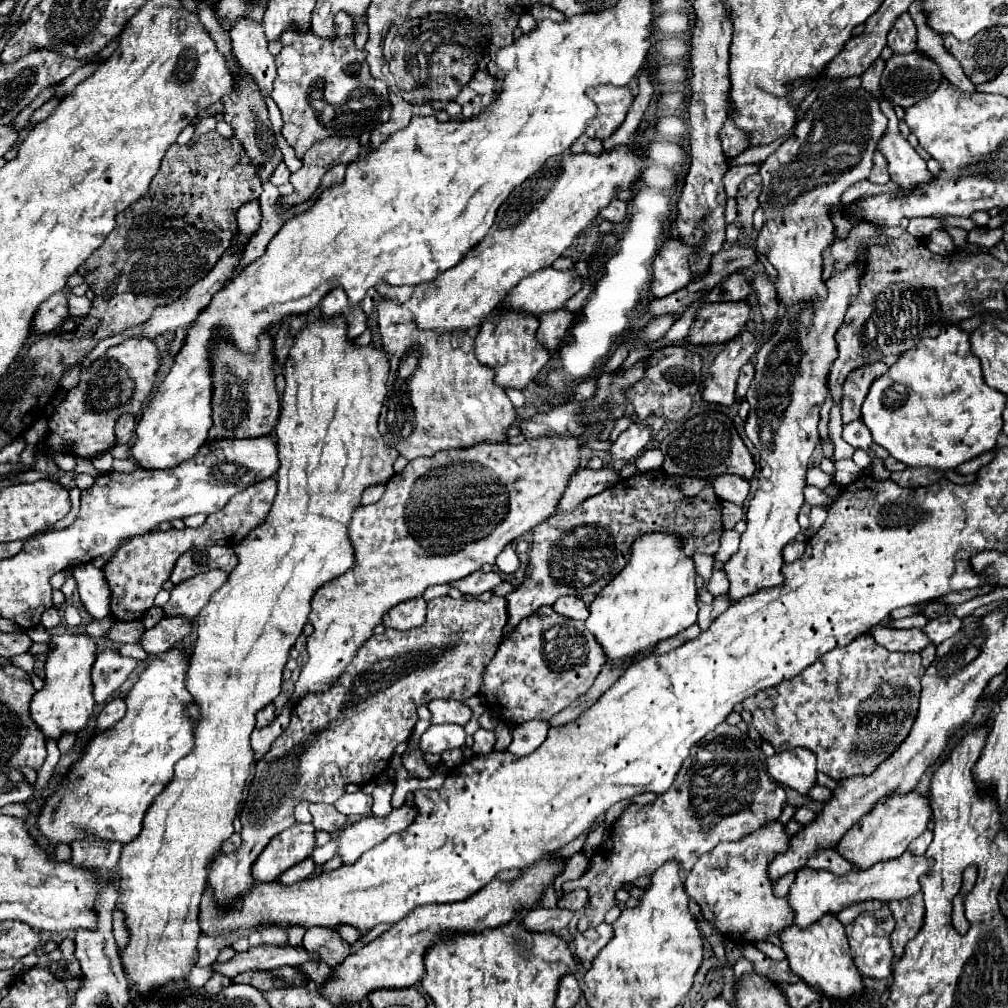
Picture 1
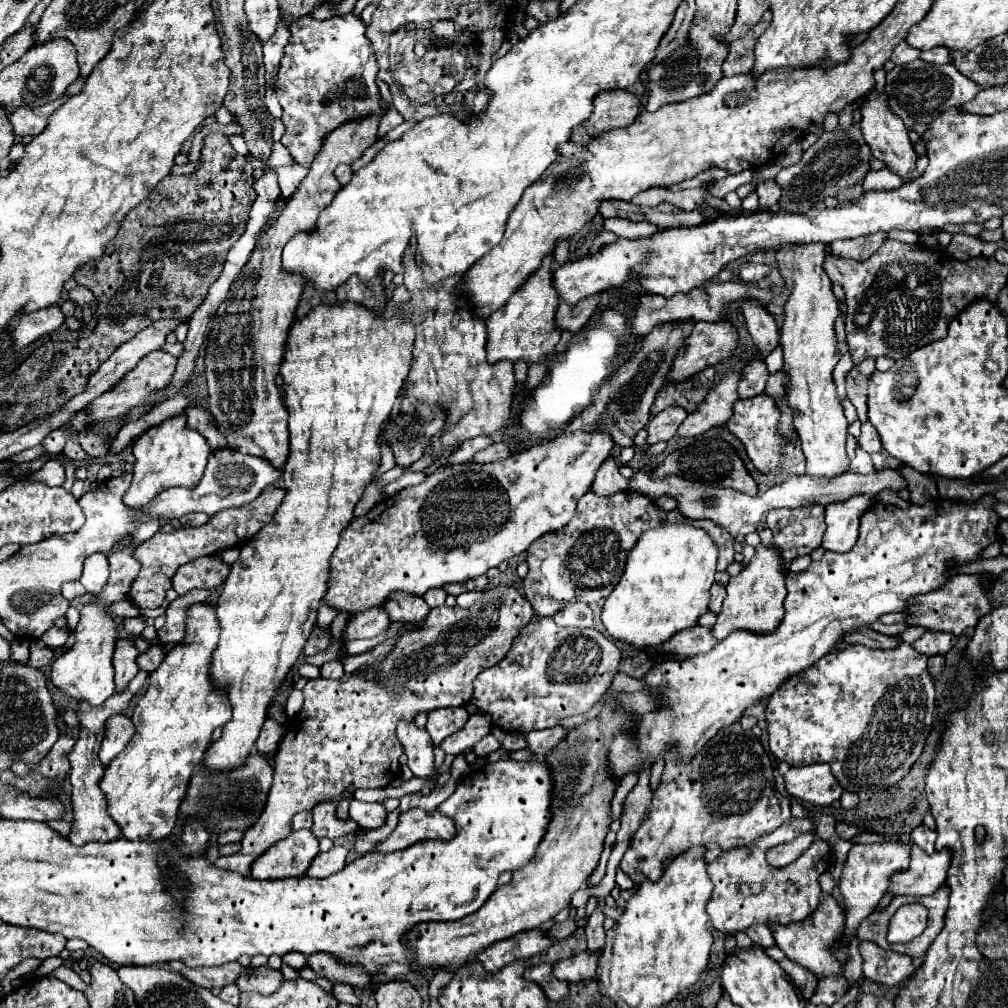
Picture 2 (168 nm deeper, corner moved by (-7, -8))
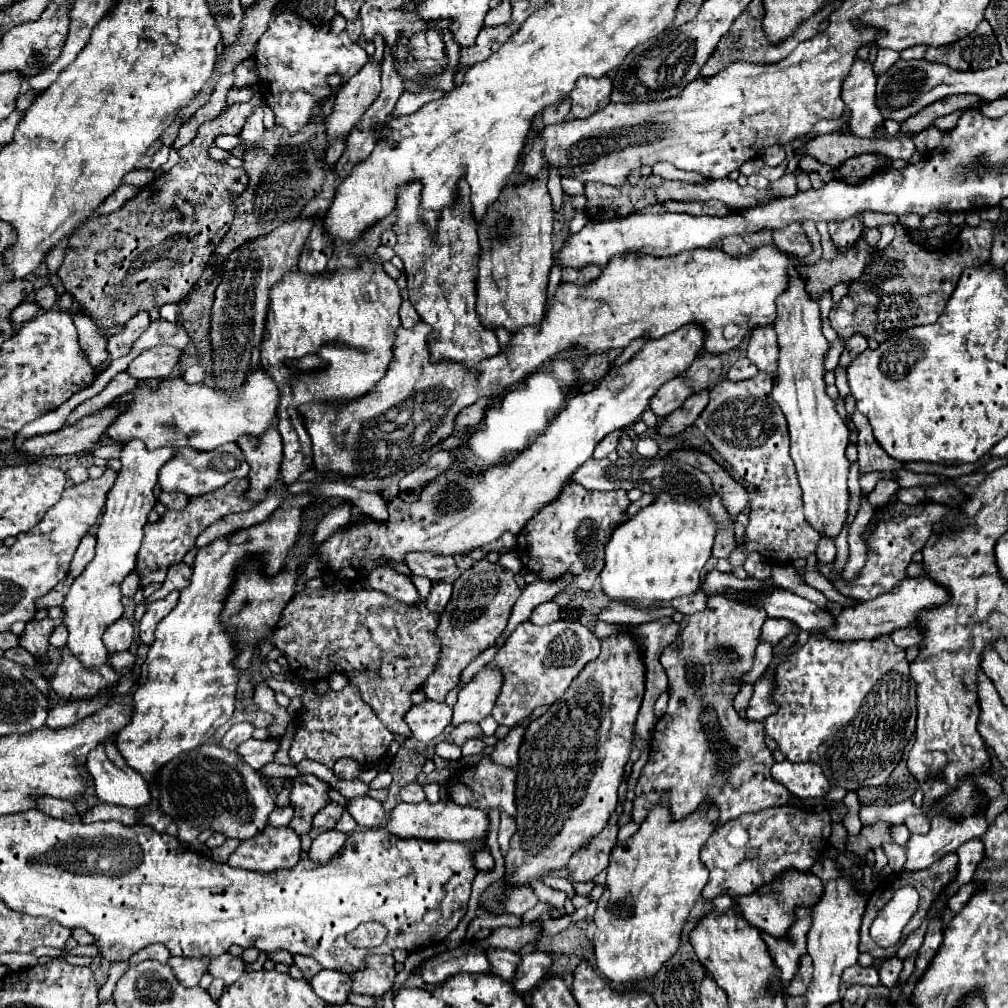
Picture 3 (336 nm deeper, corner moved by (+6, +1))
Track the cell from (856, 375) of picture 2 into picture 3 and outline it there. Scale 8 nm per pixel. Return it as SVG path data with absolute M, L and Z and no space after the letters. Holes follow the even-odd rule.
M857 334L857 336L849 338L849 340L845 342L845 350L843 350L843 354L841 354L839 366L841 366L841 368L847 368L849 362L851 362L853 358L857 358L857 354L861 354L865 348L867 348L867 338L865 338L865 336Z

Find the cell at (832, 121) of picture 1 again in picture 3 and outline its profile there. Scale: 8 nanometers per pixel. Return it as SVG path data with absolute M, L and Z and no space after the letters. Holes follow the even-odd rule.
M793 268L789 272L789 288L777 298L777 320L773 324L779 338L779 360L771 398L783 410L789 426L791 458L803 488L805 518L817 532L835 538L847 518L849 460L845 448L849 442L849 430L835 410L835 402L825 392L823 374L829 342L821 332L823 322L819 316L819 304L807 294L805 278Z

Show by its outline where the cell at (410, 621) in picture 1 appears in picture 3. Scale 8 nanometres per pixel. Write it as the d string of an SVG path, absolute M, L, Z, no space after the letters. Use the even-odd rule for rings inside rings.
M377 568L367 576L369 588L383 592L403 604L415 604L419 600L419 592L413 586L411 578L405 574L399 574L391 568Z

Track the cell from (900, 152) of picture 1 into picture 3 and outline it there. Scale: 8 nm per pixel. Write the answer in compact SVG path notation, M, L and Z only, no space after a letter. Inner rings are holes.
M855 60L851 74L843 82L841 98L845 106L851 110L851 132L857 138L869 138L877 140L877 130L883 128L885 118L881 118L881 112L877 110L875 102L875 74L873 66L863 60Z

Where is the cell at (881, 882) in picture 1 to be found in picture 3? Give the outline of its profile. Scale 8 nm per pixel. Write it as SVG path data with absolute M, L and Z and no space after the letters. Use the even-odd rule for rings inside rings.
M979 810L977 816L956 822L941 814L931 817L931 830L925 836L913 834L907 842L907 860L903 870L921 870L941 860L945 854L955 852L961 844L973 838L981 838L987 830L985 810Z

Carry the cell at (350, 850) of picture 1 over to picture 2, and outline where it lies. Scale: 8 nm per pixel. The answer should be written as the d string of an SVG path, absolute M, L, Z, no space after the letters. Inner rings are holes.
M410 809L406 813L400 813L400 821L396 829L390 833L386 841L378 845L376 851L392 853L406 849L420 841L432 841L432 839L454 839L456 837L456 825L450 817L434 811L424 809Z

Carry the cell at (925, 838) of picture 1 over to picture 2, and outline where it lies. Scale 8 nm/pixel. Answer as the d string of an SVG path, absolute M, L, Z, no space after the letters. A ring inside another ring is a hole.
M918 825L918 827L912 829L910 839L912 839L912 843L916 843L918 847L926 849L928 853L932 853L932 851L934 851L934 841L936 841L936 831L928 829L926 825Z

